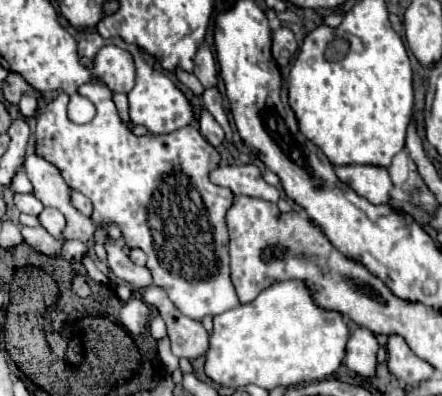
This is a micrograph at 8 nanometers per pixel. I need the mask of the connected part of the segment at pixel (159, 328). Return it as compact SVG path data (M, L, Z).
M153 314L151 322L149 322L149 332L151 332L153 338L161 338L161 336L167 334L167 330L165 330L165 322L161 322L161 316L159 316L159 314Z

